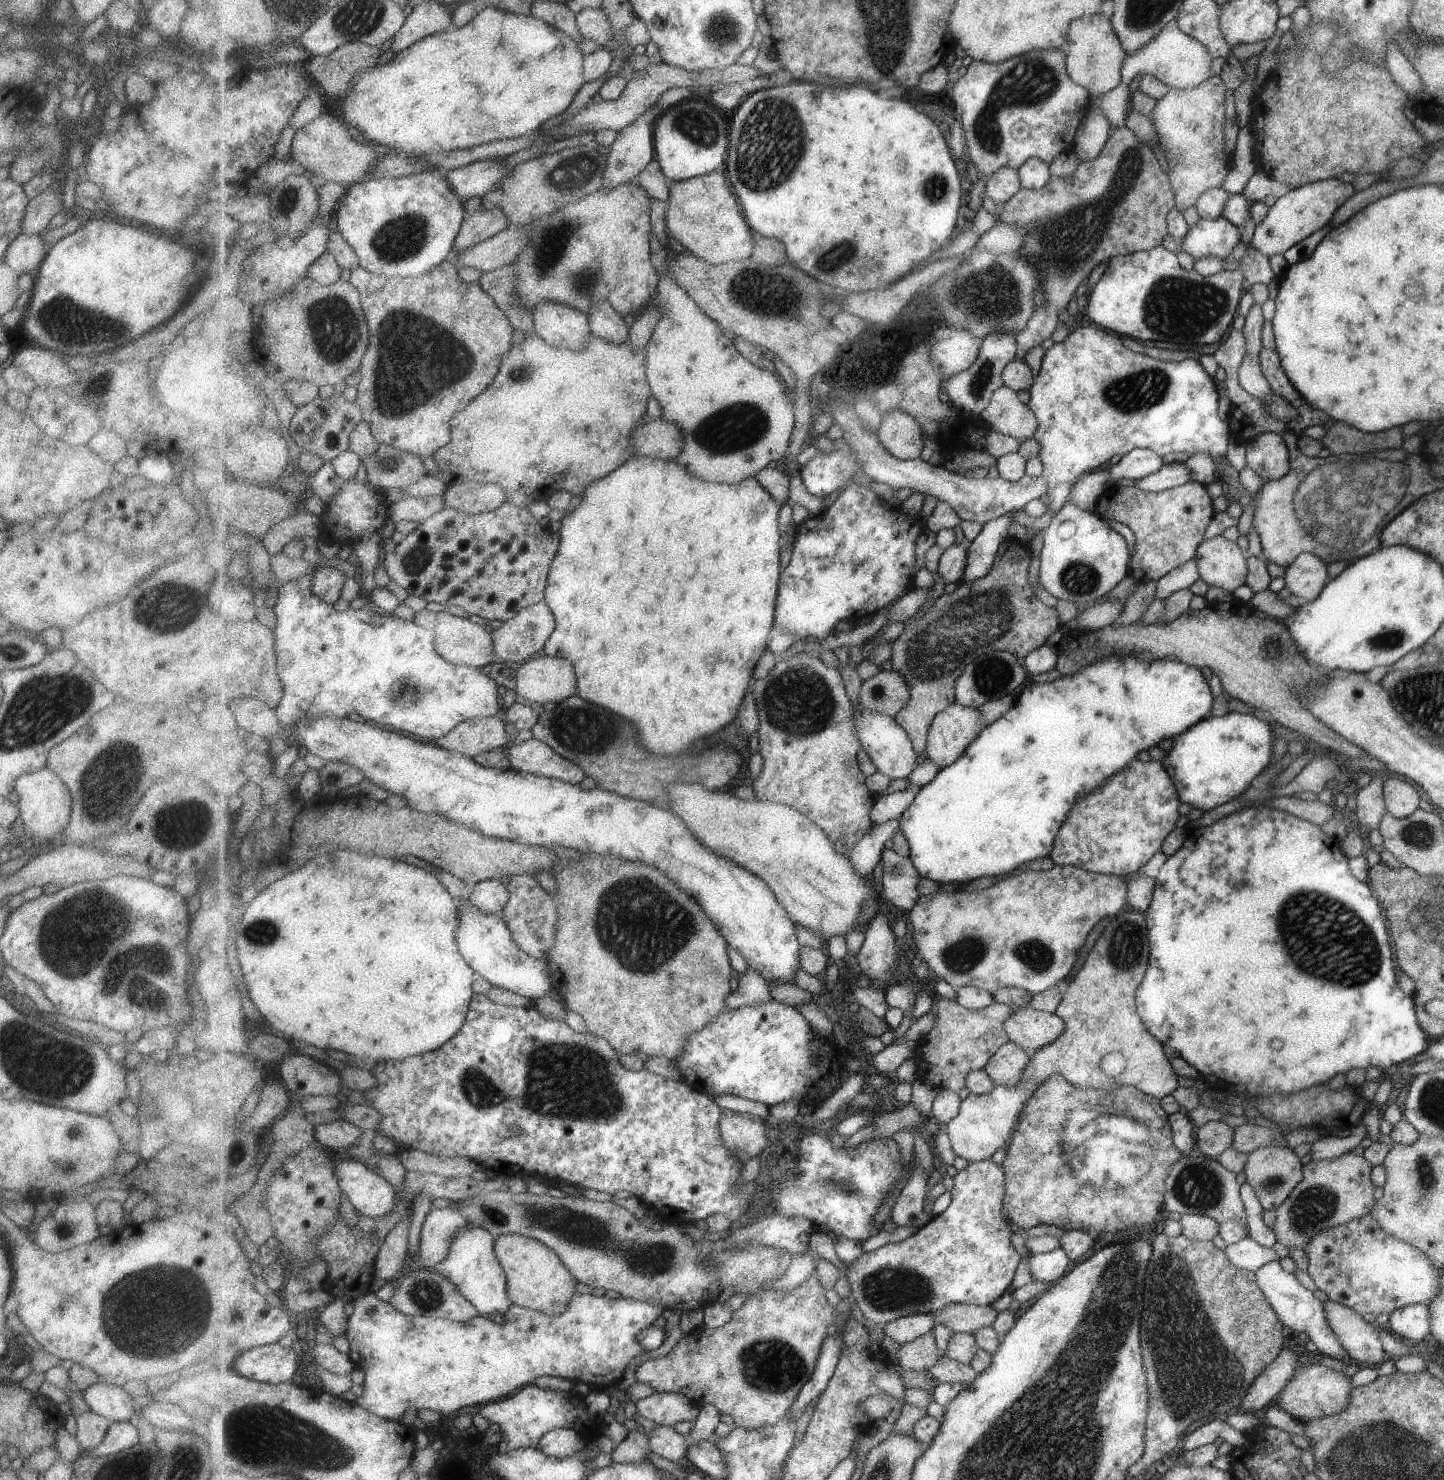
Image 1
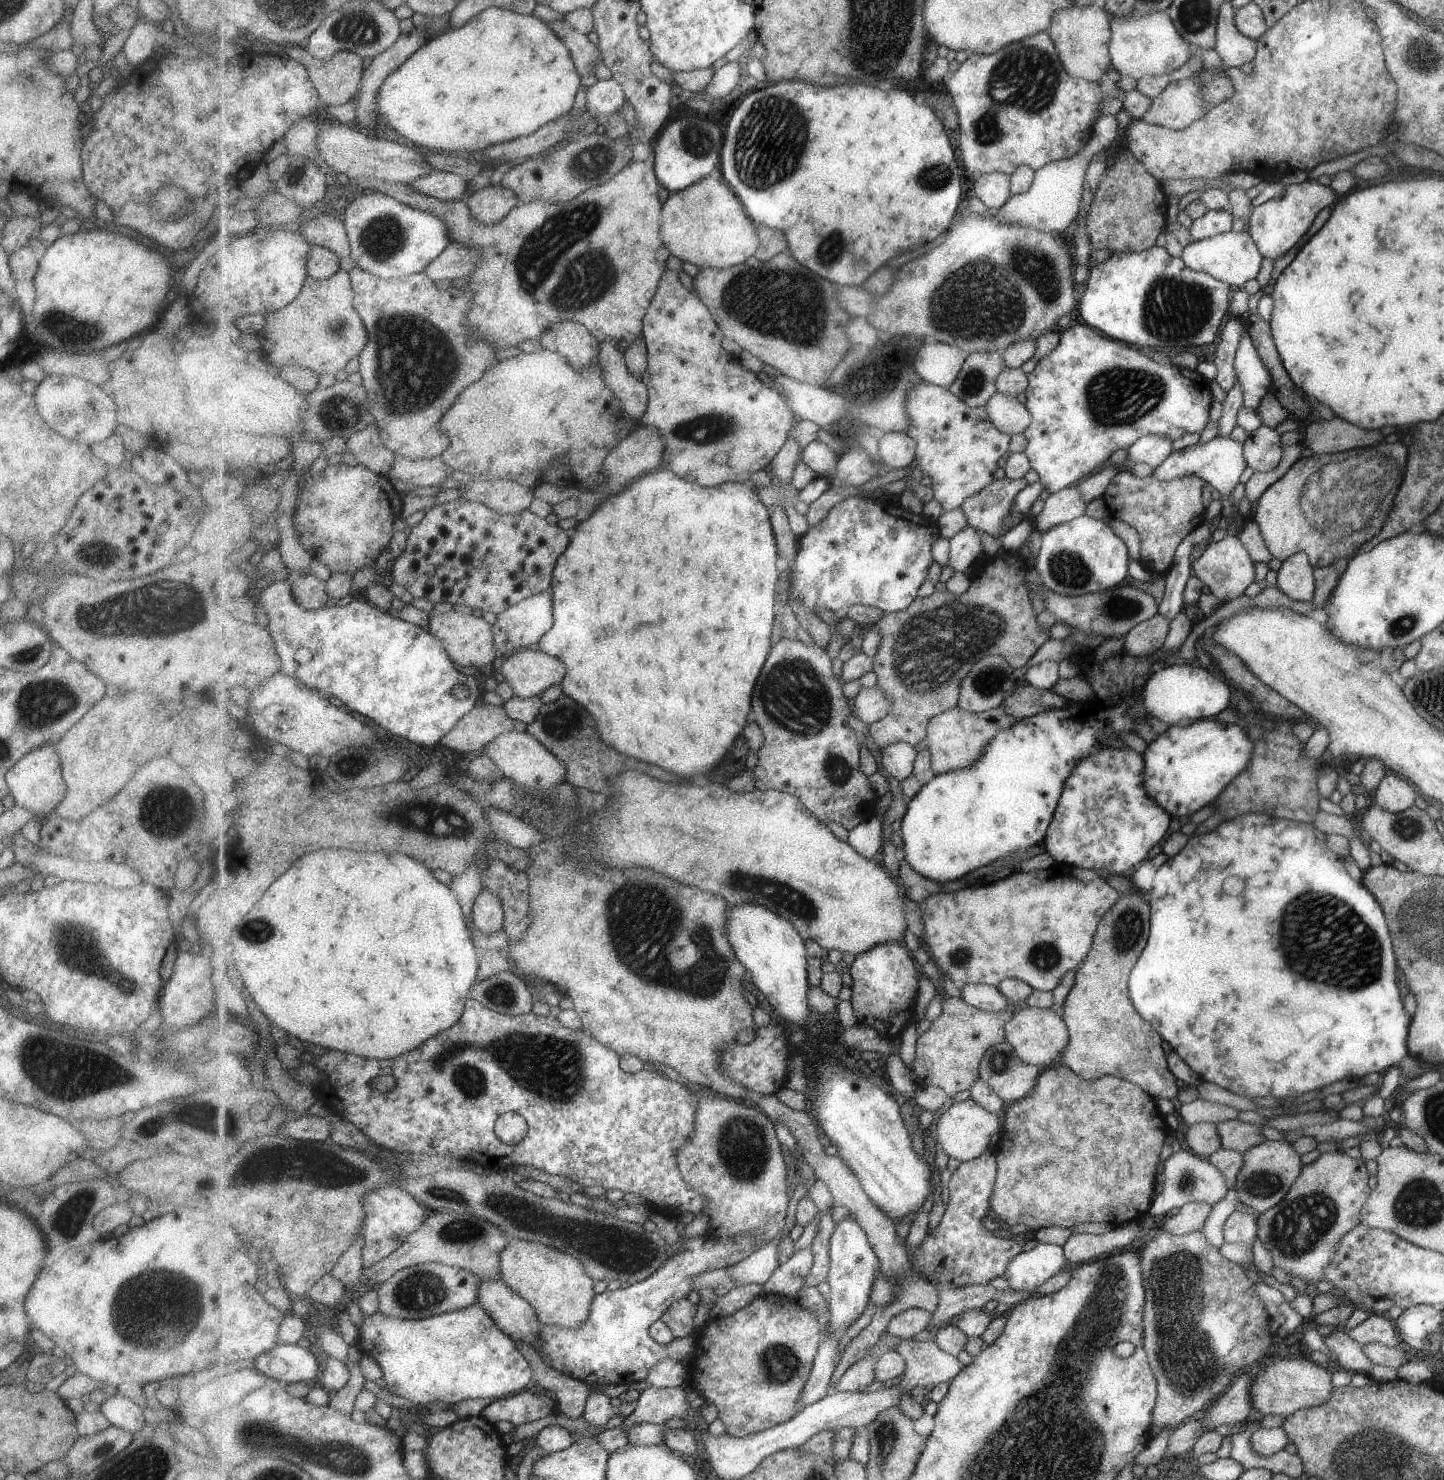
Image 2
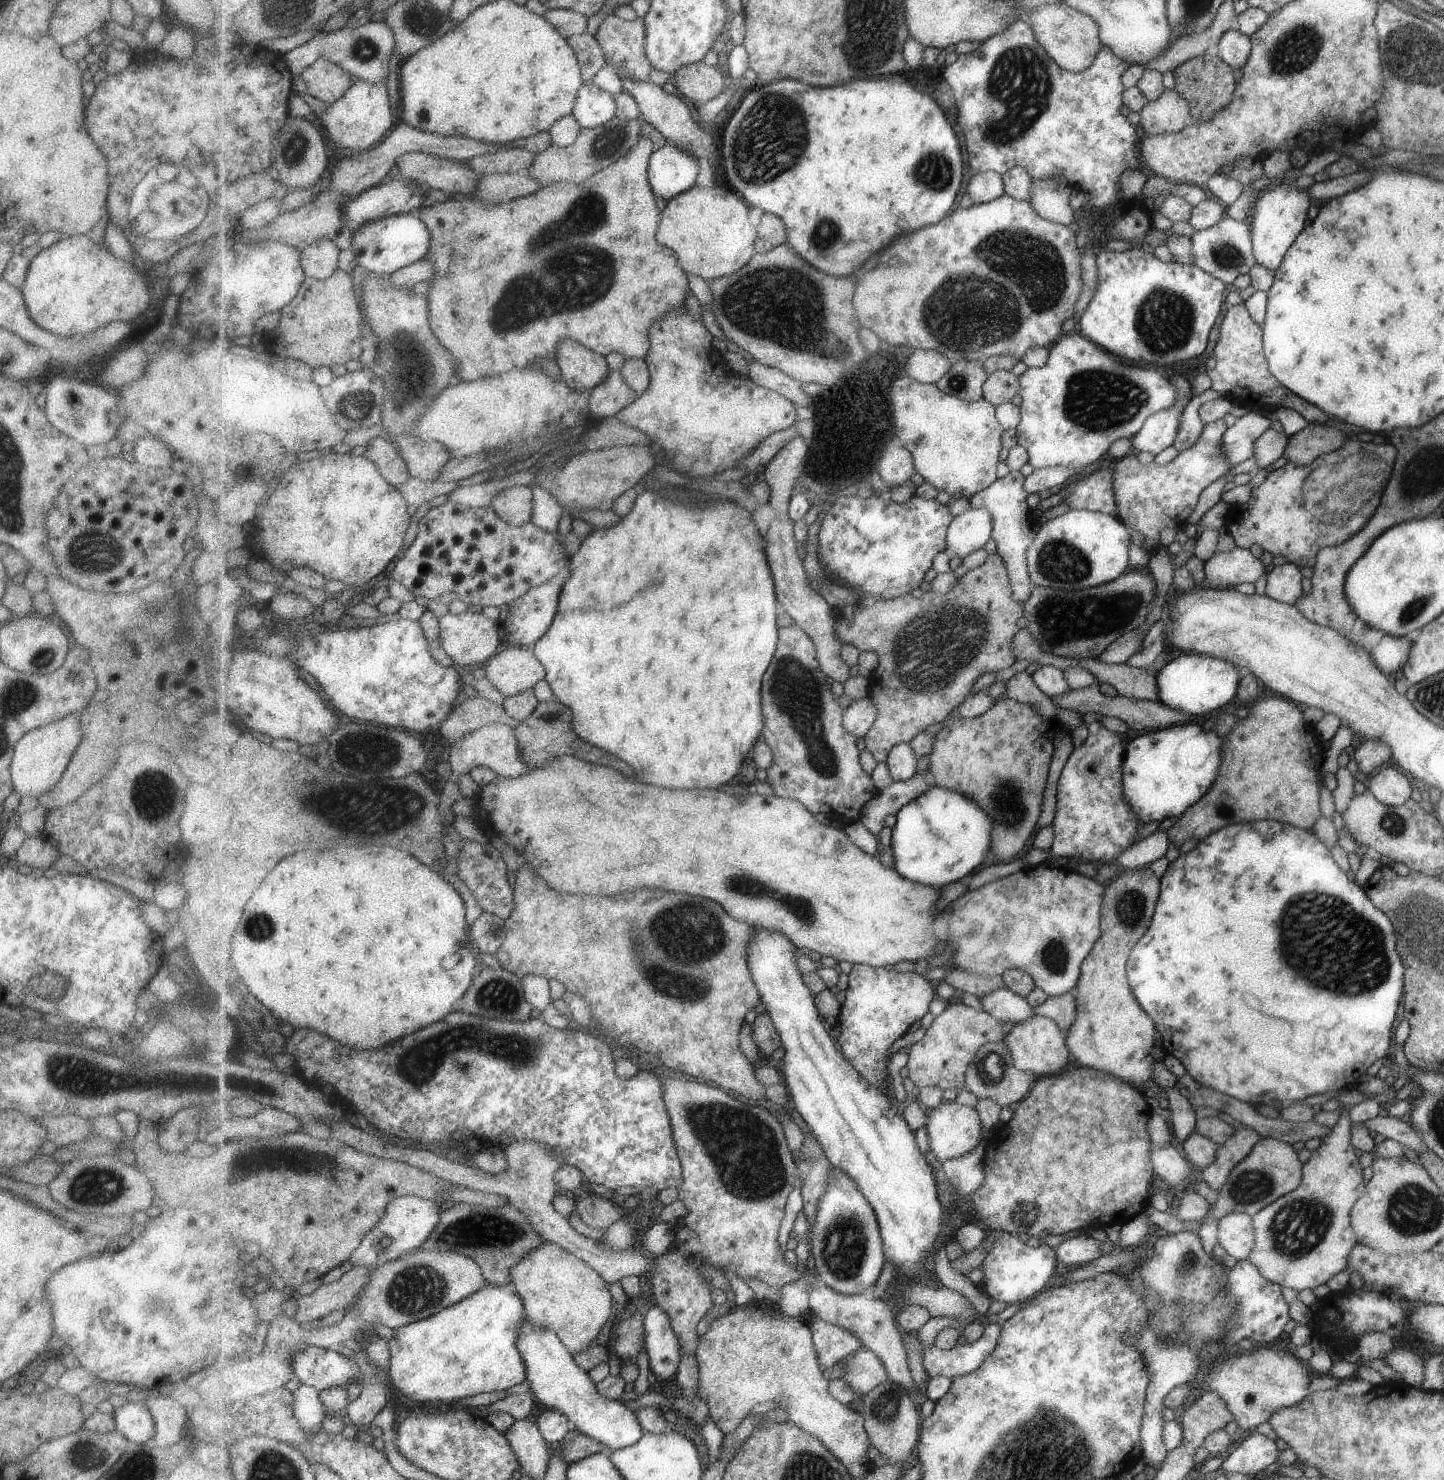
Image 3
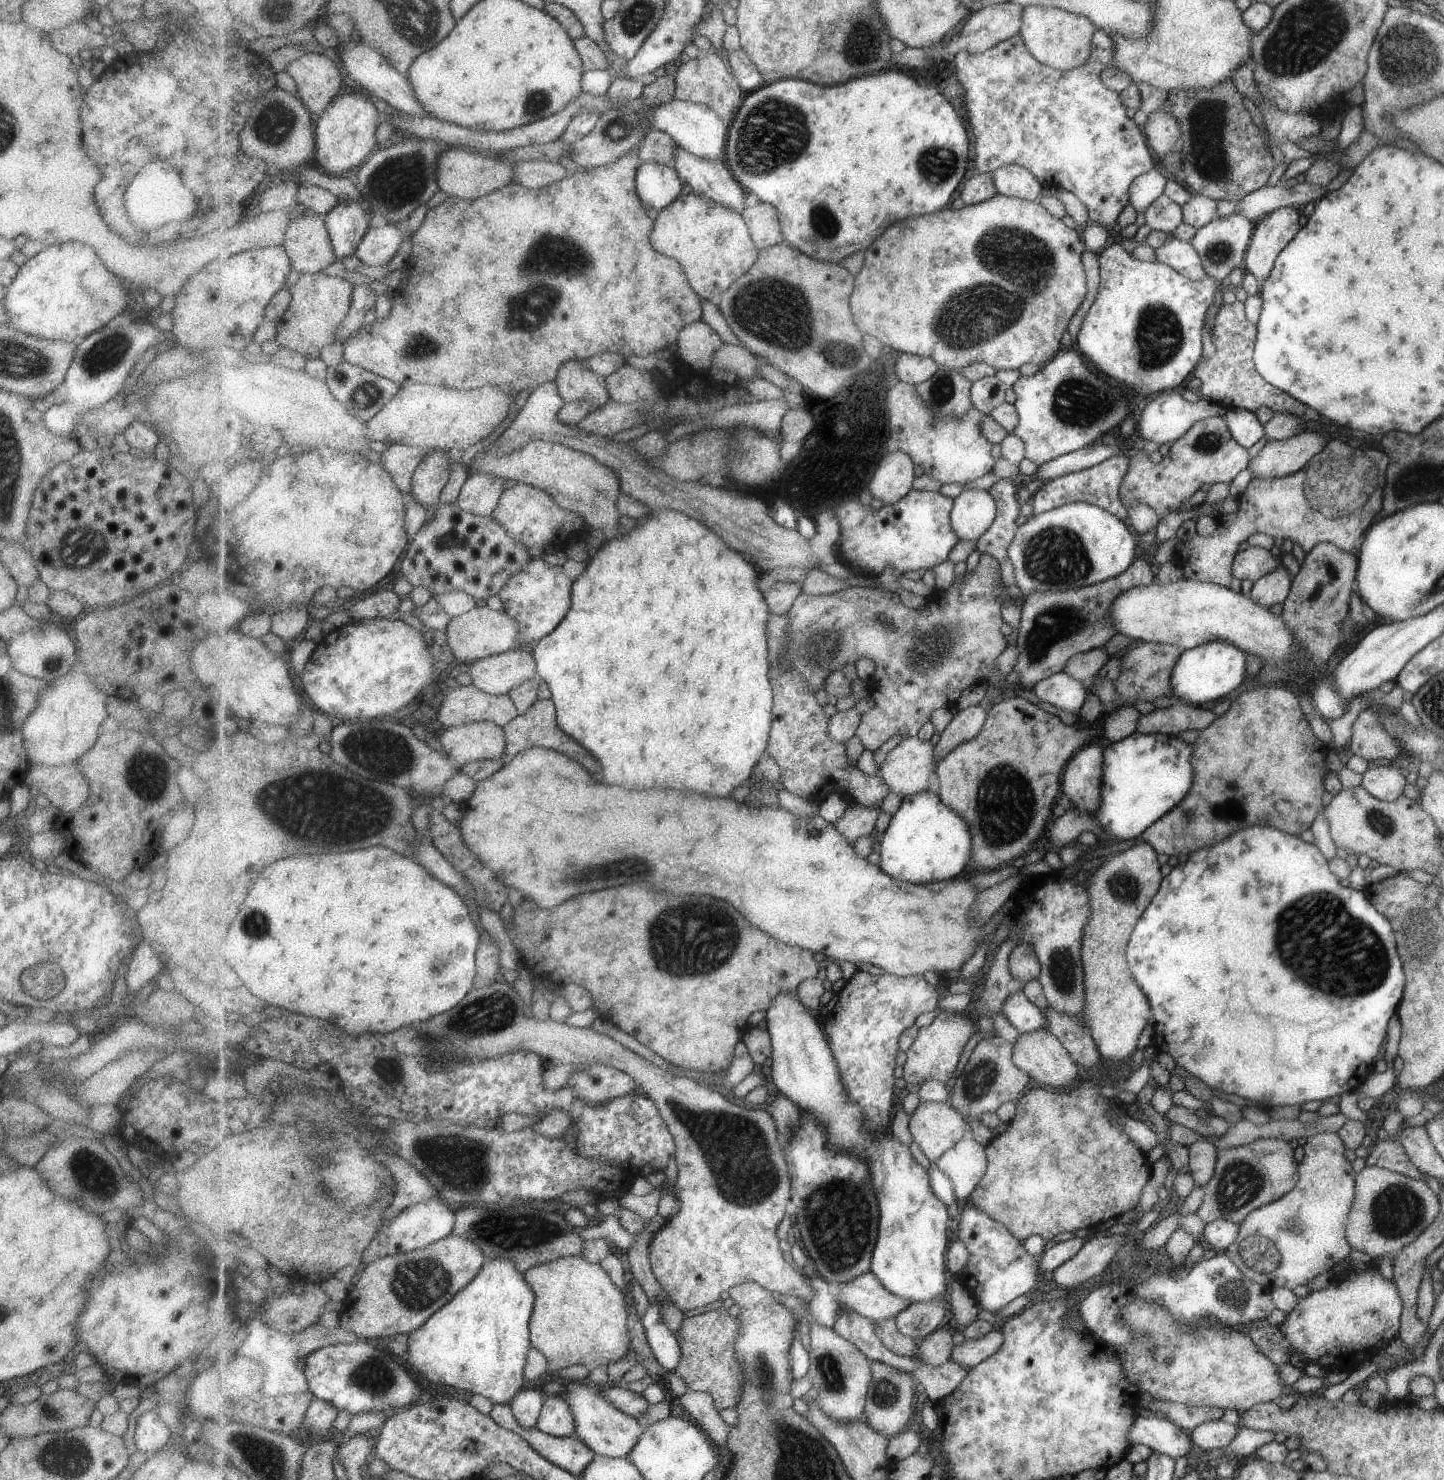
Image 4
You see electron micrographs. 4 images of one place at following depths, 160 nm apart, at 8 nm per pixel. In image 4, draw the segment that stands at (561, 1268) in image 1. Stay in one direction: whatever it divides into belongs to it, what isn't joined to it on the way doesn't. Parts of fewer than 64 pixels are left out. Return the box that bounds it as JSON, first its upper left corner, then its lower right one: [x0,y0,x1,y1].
[525,1256,631,1372]

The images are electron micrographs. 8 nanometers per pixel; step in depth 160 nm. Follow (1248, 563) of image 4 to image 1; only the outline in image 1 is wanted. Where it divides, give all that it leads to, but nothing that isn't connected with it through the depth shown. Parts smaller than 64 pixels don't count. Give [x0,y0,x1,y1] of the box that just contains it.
[1193,535,1246,594]

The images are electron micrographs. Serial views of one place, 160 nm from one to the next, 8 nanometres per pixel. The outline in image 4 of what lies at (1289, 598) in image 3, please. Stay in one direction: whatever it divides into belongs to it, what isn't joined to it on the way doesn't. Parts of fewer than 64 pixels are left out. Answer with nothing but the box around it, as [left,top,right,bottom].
[1249,564,1289,608]

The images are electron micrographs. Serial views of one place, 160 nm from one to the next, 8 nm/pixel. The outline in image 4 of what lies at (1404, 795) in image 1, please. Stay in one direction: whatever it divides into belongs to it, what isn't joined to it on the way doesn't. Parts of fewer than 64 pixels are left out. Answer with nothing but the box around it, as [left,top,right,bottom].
[1361,766,1405,801]

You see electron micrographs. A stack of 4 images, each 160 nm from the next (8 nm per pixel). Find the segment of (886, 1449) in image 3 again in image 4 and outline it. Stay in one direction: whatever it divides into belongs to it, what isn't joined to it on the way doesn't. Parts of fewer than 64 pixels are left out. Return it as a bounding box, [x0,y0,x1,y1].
[865,1361,916,1438]

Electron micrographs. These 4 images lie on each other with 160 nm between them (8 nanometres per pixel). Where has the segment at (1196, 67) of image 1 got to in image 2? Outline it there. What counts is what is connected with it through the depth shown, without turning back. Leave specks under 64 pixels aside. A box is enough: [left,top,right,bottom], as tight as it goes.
[1107,13,1190,80]

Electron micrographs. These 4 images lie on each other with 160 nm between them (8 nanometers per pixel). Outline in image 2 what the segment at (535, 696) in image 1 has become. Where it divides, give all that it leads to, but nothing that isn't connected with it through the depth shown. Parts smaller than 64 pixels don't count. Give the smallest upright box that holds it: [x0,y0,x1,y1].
[500,649,567,698]

